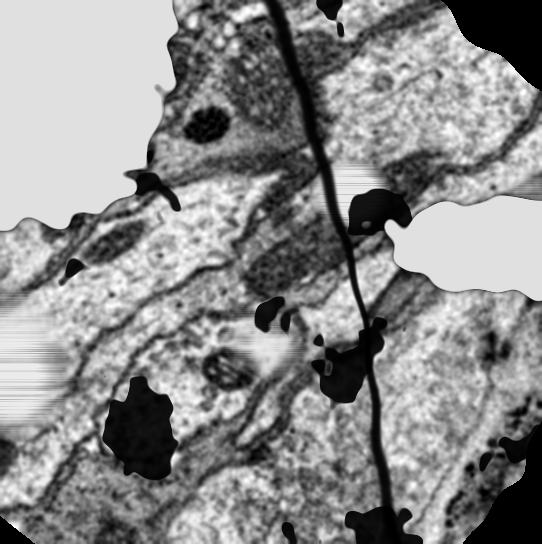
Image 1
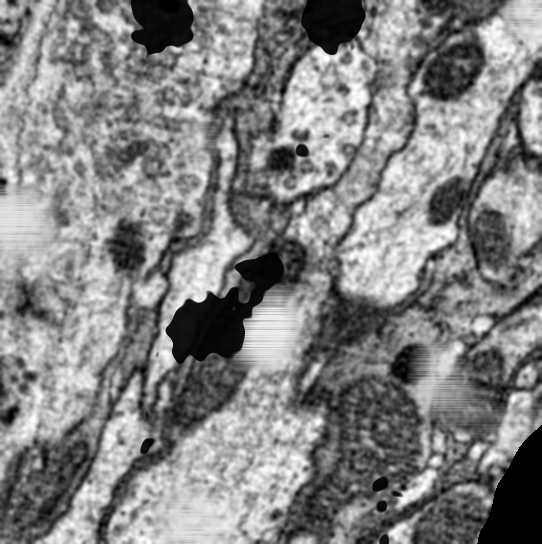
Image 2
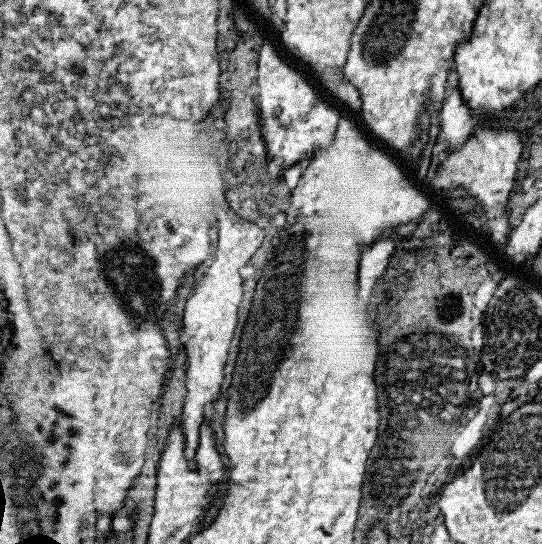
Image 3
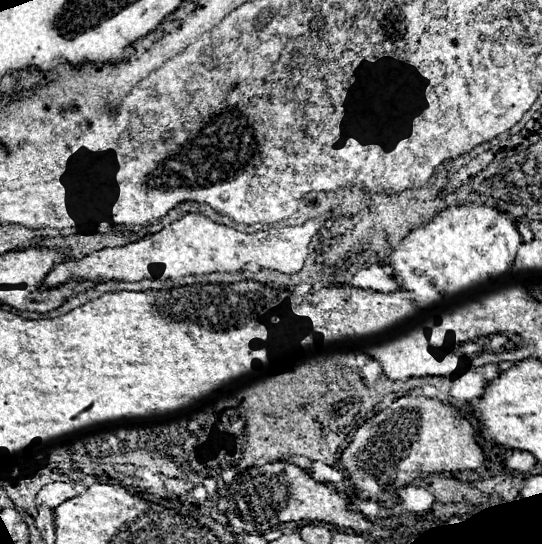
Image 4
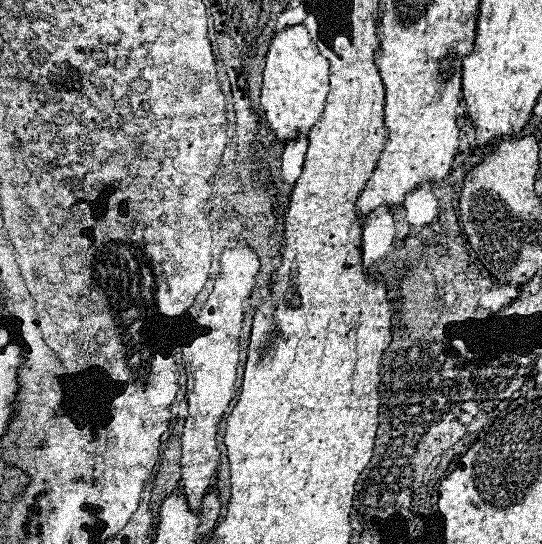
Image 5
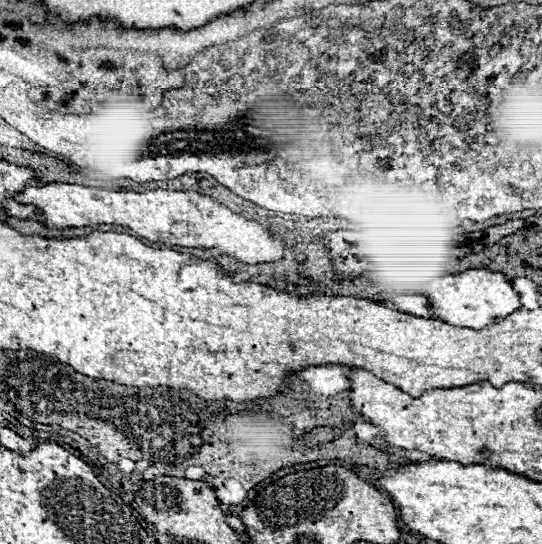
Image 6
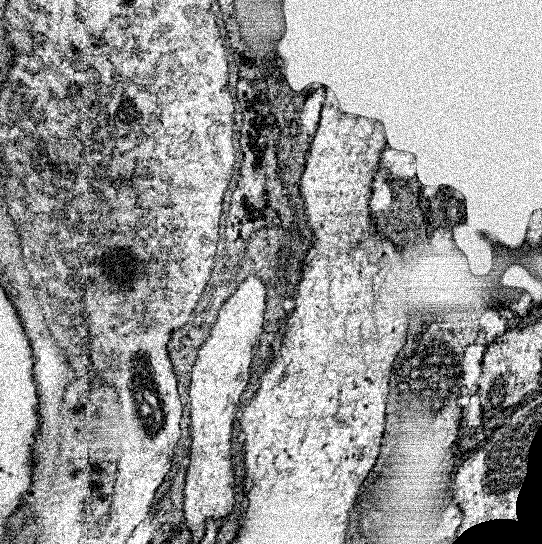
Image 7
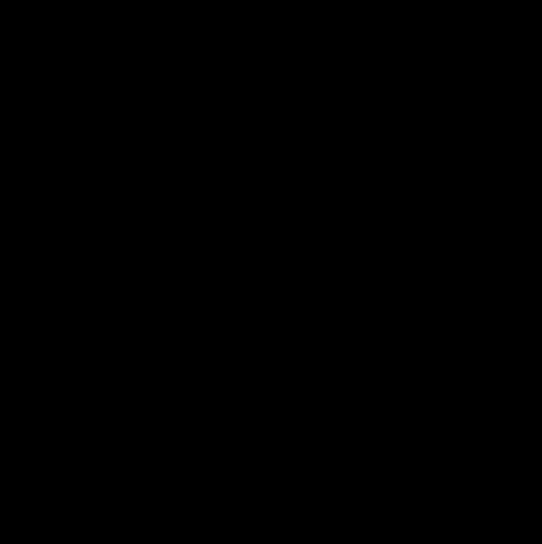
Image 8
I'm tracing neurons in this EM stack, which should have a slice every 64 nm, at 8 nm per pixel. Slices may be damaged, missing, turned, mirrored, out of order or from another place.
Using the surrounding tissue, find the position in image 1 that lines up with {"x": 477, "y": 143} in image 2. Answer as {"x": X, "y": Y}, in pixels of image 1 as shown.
{"x": 33, "y": 295}

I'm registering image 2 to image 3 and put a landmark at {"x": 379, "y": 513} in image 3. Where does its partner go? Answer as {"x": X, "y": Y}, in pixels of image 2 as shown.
{"x": 305, "y": 536}

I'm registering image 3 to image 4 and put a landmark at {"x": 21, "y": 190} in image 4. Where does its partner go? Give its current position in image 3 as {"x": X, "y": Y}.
{"x": 104, "y": 479}

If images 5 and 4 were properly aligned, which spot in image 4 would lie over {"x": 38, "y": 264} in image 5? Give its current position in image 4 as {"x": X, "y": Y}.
{"x": 208, "y": 58}

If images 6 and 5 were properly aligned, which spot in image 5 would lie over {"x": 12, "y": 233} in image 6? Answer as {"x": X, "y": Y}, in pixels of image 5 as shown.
{"x": 232, "y": 531}

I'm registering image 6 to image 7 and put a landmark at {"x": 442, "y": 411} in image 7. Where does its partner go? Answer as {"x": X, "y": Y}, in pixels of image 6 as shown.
{"x": 132, "y": 443}

